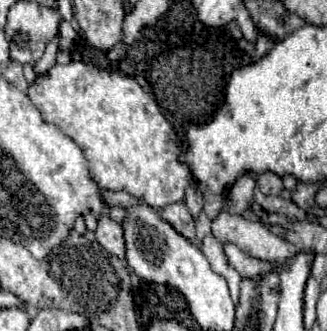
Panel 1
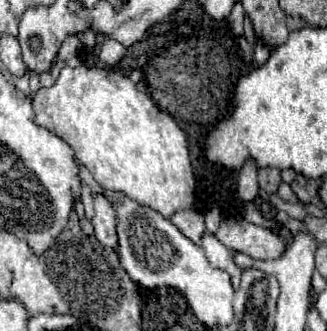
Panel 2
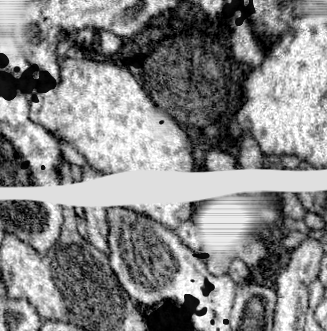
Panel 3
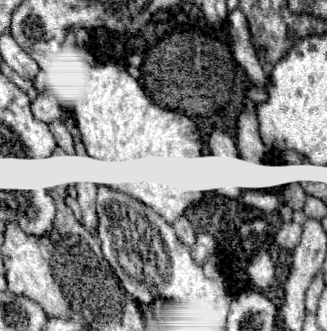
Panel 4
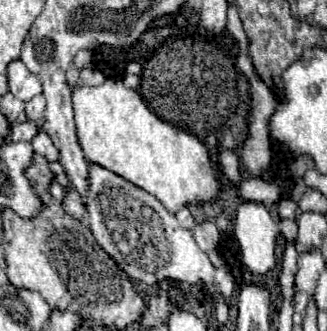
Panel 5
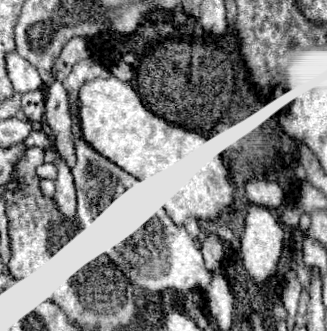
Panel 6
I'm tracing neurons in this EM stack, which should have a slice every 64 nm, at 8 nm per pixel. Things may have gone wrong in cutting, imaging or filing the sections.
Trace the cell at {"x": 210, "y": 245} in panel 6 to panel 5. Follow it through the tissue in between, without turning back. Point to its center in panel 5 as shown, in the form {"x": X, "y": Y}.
{"x": 206, "y": 235}

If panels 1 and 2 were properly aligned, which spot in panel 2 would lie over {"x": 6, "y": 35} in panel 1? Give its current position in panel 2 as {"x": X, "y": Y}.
{"x": 15, "y": 37}

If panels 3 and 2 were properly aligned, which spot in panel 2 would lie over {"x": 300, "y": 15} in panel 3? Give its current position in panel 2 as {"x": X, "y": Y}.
{"x": 295, "y": 34}

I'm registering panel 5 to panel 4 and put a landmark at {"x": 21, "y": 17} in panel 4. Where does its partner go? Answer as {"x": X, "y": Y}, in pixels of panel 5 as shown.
{"x": 29, "y": 37}

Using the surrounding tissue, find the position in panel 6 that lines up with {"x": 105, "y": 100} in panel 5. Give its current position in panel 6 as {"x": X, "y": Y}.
{"x": 100, "y": 92}

